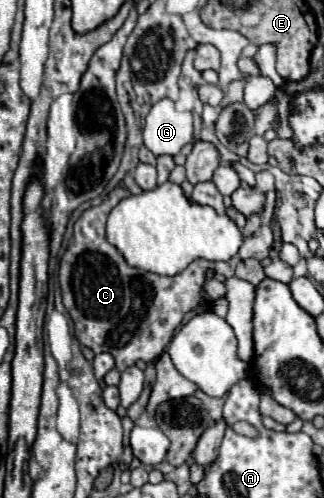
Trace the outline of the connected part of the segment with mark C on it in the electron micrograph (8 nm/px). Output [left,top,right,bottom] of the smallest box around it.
[59,188,213,372]

